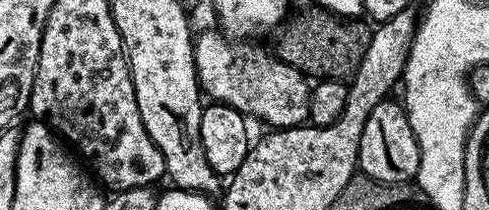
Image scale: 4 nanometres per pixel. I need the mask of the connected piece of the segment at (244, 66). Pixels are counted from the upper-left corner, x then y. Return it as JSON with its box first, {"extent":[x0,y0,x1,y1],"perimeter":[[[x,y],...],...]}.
{"extent":[194,30,311,129],"perimeter":[[[217,30],[214,31],[206,31],[202,35],[201,33],[195,38],[195,44],[194,44],[194,62],[196,63],[197,67],[197,77],[198,77],[198,83],[199,88],[202,89],[202,91],[215,102],[218,102],[219,104],[226,104],[231,105],[235,110],[237,110],[239,113],[243,115],[254,115],[256,118],[266,121],[268,124],[270,124],[271,128],[279,129],[279,128],[297,128],[300,124],[305,124],[309,120],[310,116],[310,99],[311,99],[311,84],[309,81],[309,78],[306,77],[305,74],[302,74],[300,70],[292,67],[290,64],[285,64],[283,61],[279,60],[277,56],[274,56],[273,54],[266,54],[266,53],[257,53],[257,51],[248,46],[250,44],[248,43],[242,43],[246,45],[234,45],[238,43],[233,43],[228,37],[226,37],[225,34],[222,34],[221,32],[218,32]]]}

